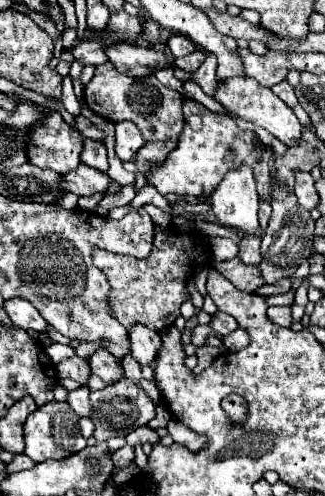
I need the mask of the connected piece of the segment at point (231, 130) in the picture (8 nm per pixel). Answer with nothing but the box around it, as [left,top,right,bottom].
[145,99,271,201]

